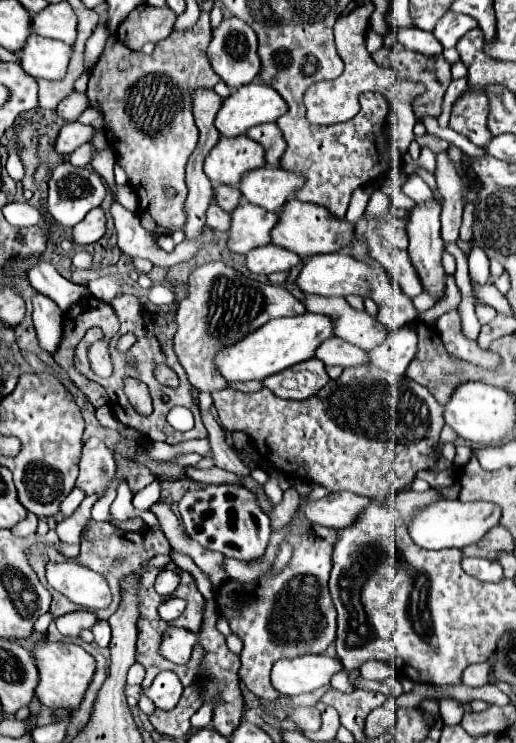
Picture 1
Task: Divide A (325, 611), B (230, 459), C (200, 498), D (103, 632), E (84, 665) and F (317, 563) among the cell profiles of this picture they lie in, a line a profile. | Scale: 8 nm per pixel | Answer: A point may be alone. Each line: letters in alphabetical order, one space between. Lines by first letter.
A F
B
C
D
E

